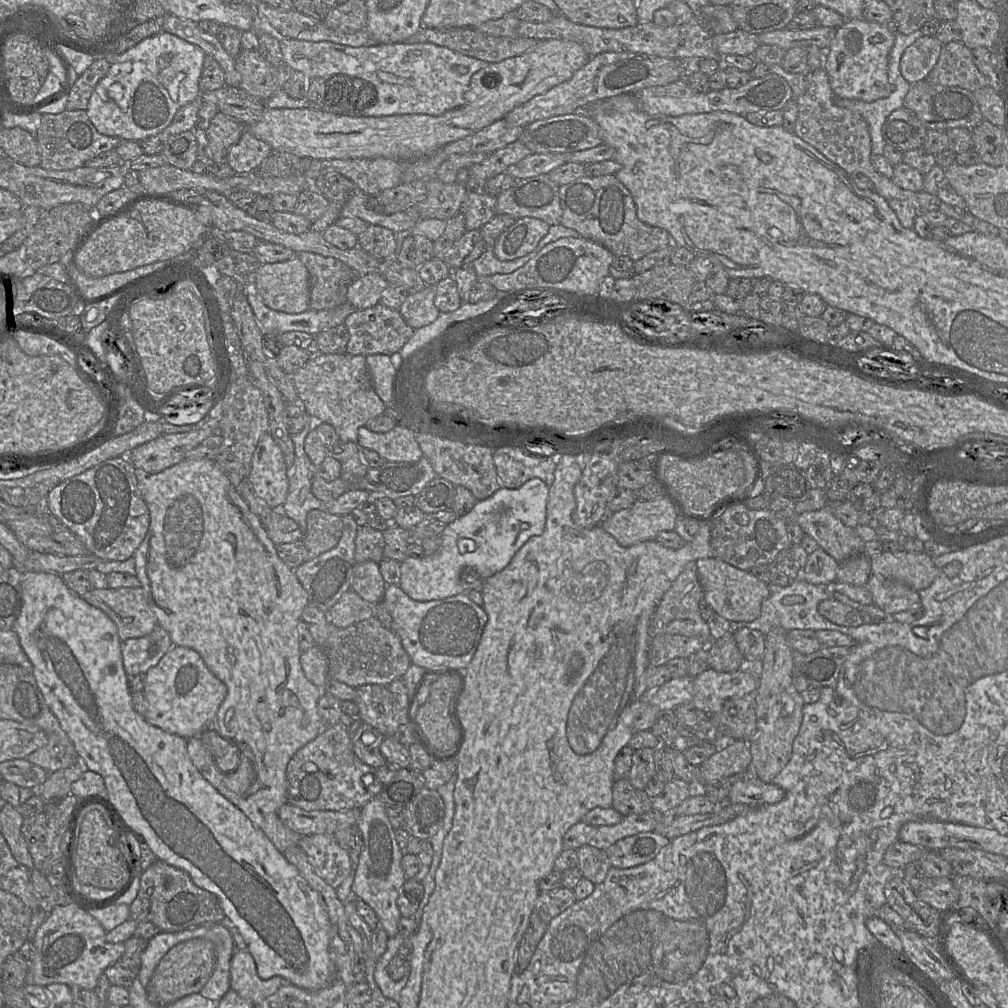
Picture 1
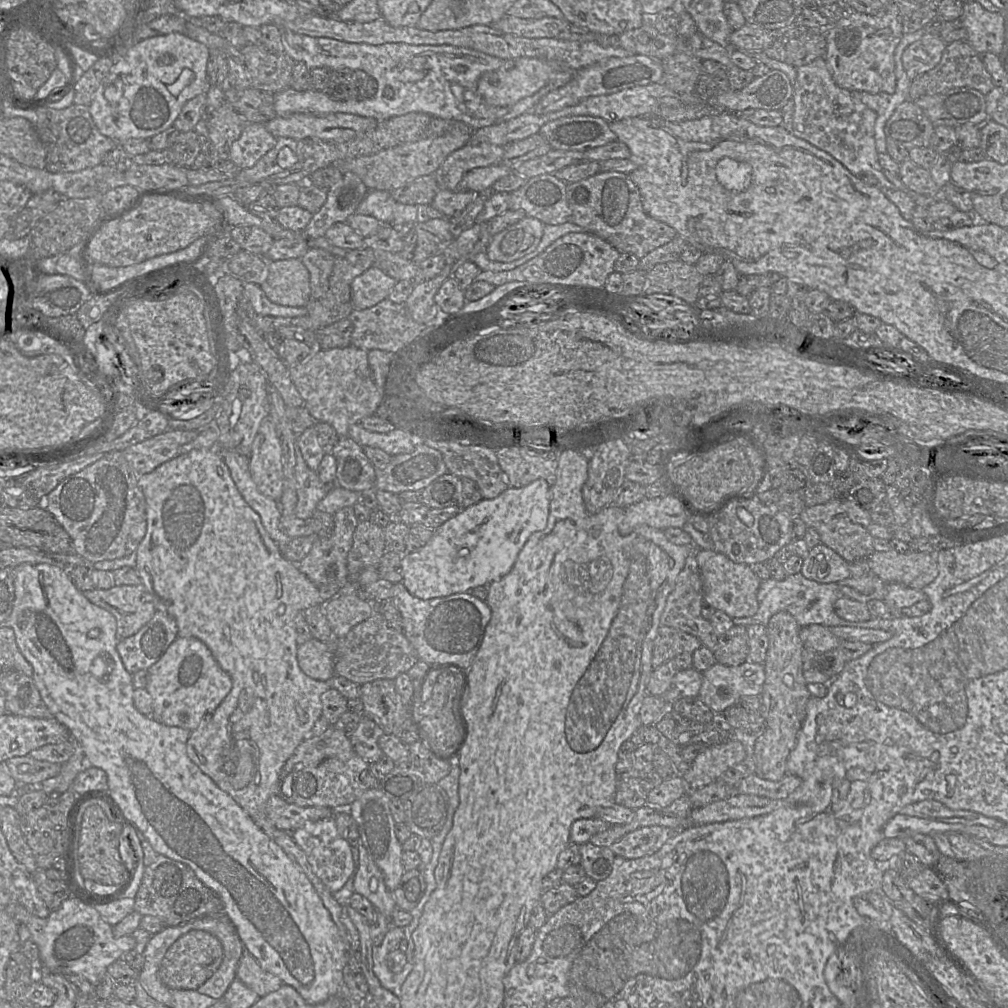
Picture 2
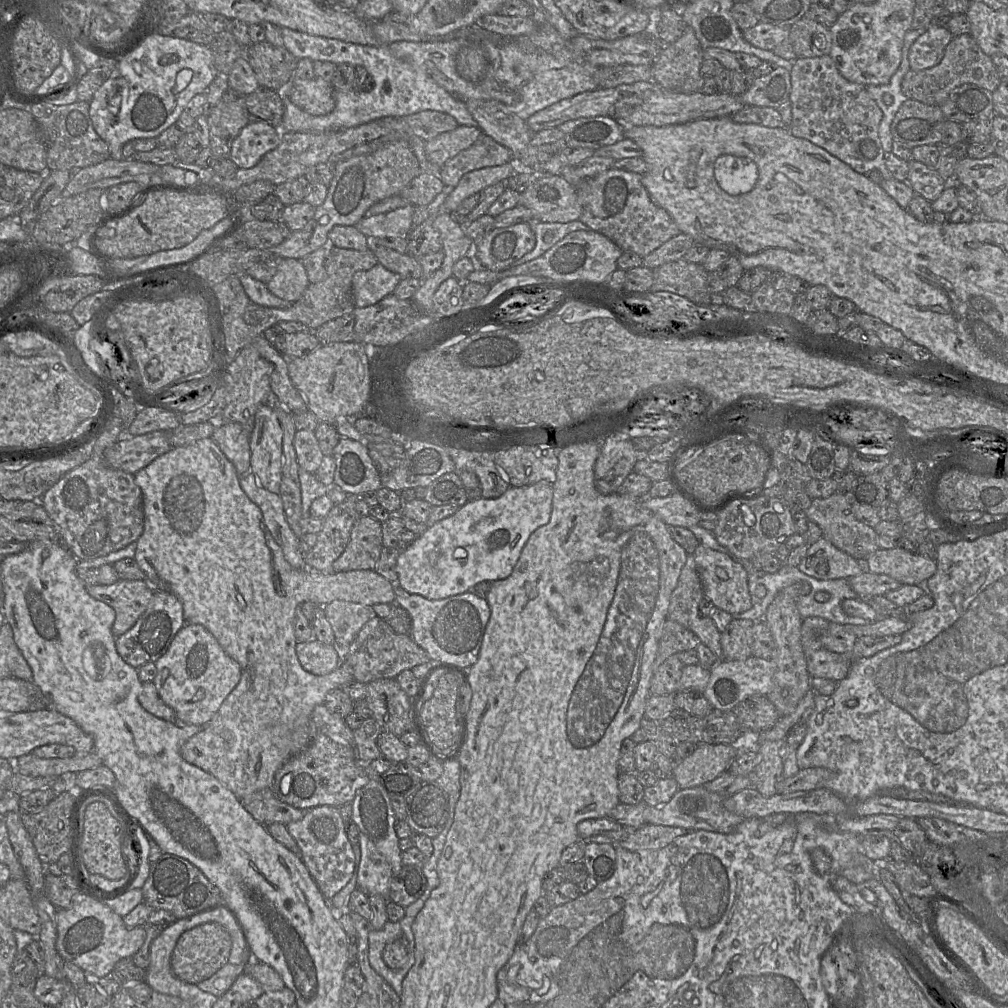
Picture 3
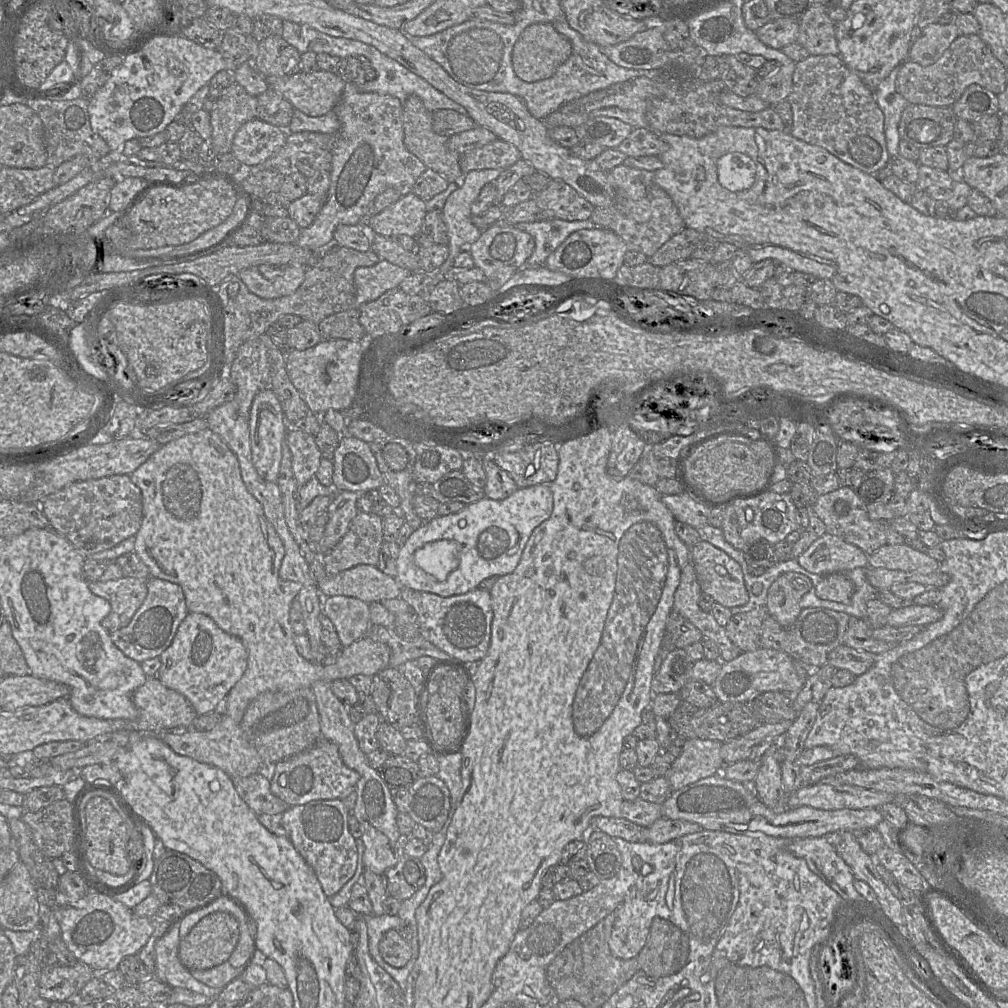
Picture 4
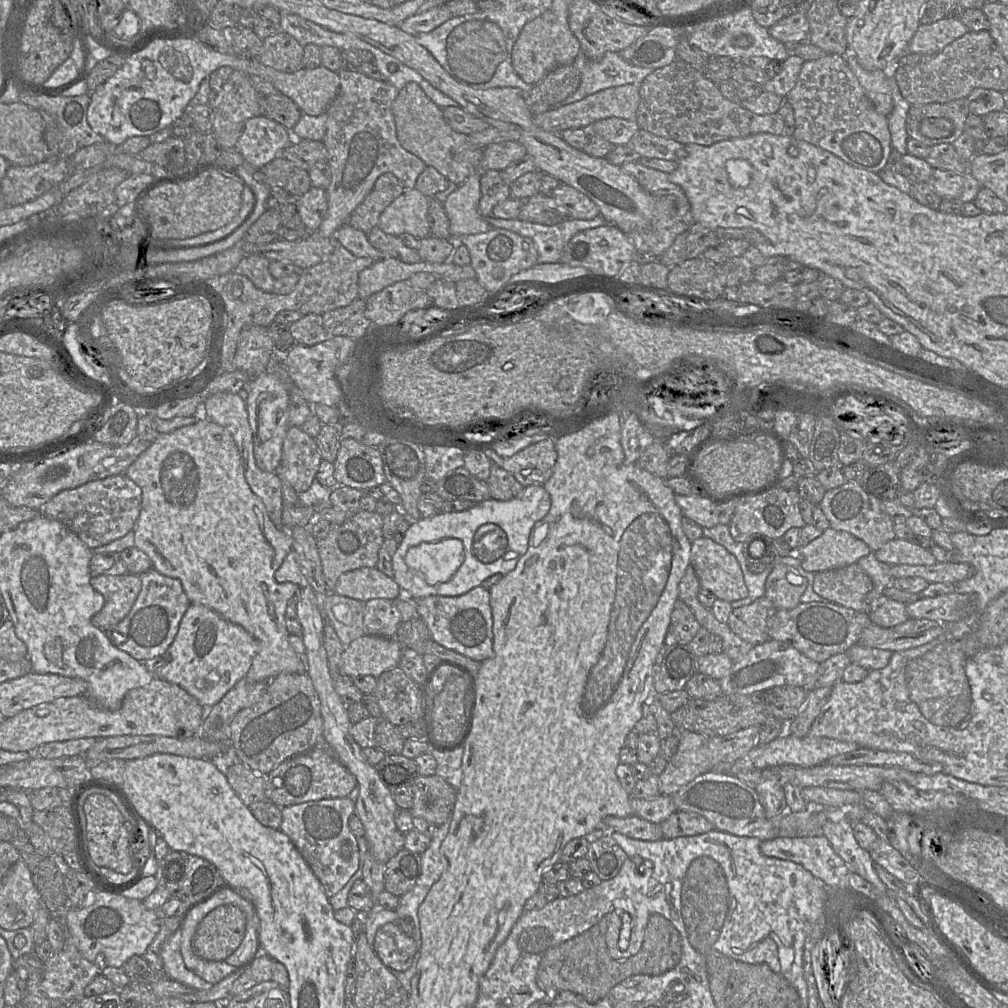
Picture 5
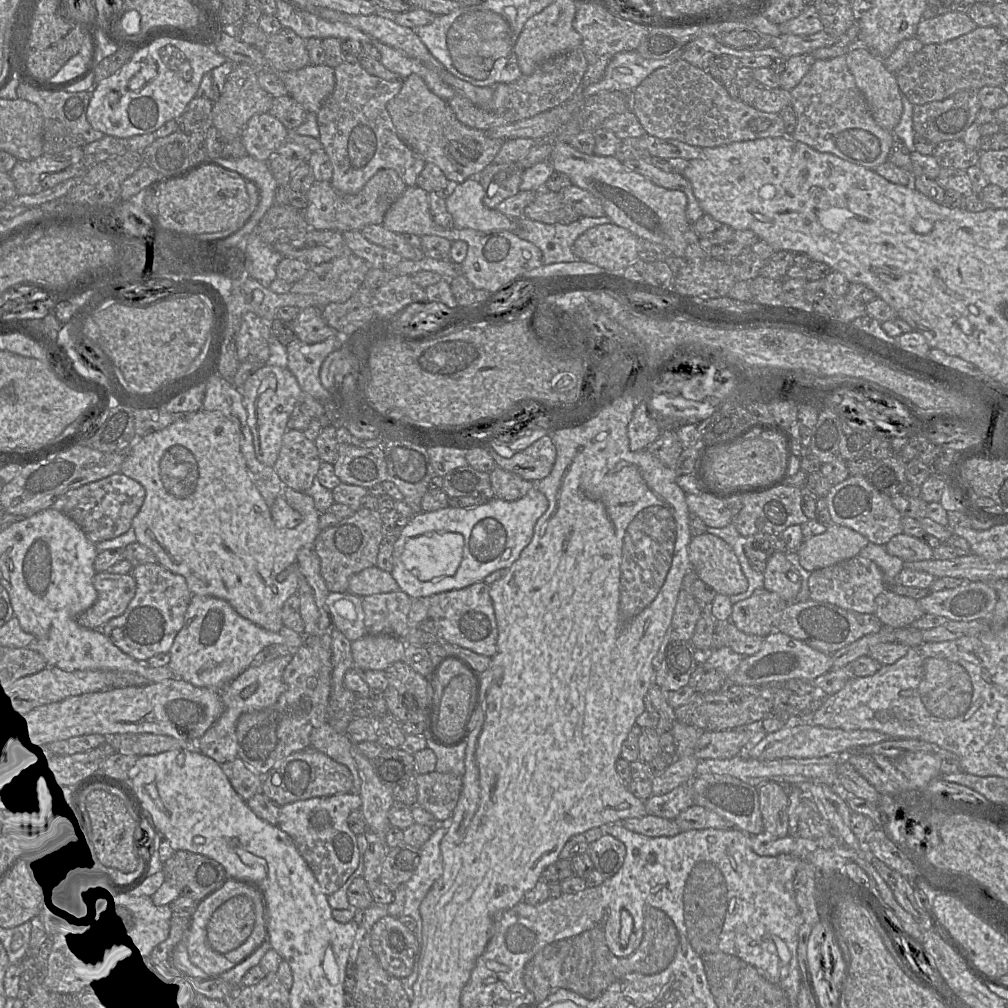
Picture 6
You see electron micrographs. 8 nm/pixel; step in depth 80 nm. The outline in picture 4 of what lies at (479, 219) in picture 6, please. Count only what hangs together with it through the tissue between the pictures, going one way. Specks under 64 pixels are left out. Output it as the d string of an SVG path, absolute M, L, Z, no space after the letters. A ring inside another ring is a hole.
M482 169L469 171L462 176L462 185L453 191L446 199L441 212L448 233L447 246L449 253L444 263L434 273L430 274L432 275L432 283L425 288L423 293L420 294L426 297L426 299L429 292L439 280L449 277L454 260L460 251L462 249L466 249L470 244L474 243L480 237L482 230L471 222L471 204L478 197L483 186L495 181L503 170L504 169Z

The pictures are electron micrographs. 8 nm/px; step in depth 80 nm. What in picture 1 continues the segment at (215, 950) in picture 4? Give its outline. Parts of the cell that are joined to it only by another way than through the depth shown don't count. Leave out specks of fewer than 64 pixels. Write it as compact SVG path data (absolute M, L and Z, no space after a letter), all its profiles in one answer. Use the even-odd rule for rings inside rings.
M192 938L172 947L155 968L145 988L149 1001L157 1007L164 1007L179 999L199 993L210 979L217 962L215 946L206 938Z

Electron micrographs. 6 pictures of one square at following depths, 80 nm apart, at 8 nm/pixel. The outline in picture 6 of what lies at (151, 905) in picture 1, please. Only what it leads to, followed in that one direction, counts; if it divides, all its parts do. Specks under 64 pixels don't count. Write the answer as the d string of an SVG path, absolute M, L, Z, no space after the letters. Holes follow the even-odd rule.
M176 851L163 863L165 881L175 886L180 896L200 901L223 886L226 871L215 860L190 851Z

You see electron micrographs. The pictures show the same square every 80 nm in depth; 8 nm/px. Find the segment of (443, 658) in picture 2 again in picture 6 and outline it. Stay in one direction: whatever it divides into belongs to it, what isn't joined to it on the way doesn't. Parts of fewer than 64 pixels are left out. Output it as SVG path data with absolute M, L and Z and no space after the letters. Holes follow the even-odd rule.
M480 581L466 588L440 592L427 597L427 601L428 619L434 622L442 639L480 655L492 657L496 653L498 630L487 584Z

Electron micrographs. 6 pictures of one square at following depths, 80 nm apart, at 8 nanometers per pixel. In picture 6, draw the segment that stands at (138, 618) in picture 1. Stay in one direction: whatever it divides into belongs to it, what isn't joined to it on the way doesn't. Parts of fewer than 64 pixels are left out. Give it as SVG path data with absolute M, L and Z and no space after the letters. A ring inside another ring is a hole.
M97 572L93 580L96 602L78 616L78 623L89 629L101 629L112 618L122 615L136 593L136 581L131 572L113 574Z

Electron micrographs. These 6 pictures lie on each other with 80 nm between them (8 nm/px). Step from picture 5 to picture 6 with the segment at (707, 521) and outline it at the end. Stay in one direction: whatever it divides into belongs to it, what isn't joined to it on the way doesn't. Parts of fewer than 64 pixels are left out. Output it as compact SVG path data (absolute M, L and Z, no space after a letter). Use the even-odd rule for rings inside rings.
M702 492L686 494L686 503L689 512L698 516L707 527L723 528L734 521L726 500Z

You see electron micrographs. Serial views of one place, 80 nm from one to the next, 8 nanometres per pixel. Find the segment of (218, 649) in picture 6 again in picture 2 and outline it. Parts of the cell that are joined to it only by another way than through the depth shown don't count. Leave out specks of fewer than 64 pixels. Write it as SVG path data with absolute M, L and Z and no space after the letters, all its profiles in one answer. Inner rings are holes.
M178 636L149 669L146 686L152 697L152 718L164 725L194 731L211 714L233 687L231 676L200 639Z

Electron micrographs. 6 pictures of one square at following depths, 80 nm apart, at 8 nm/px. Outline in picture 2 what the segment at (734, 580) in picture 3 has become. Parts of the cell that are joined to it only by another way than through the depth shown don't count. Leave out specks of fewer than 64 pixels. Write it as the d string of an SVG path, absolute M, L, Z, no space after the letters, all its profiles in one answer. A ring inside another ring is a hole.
M697 549L695 556L703 585L704 602L707 602L715 610L720 610L726 613L732 619L751 617L757 613L759 608L757 594L760 588L761 580L753 572L751 566L747 564L735 563L725 555L714 550Z

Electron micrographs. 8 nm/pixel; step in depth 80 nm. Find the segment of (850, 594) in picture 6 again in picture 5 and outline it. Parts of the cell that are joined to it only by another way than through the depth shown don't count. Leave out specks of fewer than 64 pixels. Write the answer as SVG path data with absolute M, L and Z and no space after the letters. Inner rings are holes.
M858 564L815 573L814 592L829 601L856 611L868 611L867 594L873 582Z

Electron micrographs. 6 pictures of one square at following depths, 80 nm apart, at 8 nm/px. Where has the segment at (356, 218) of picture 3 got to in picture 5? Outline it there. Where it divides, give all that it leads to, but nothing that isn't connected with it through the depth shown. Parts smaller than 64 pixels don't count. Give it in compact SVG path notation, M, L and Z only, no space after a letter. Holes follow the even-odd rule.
M341 69L339 91L325 114L326 132L322 140L328 153L331 182L326 190L328 207L316 233L320 237L334 237L336 231L347 224L353 210L372 190L375 181L385 173L395 175L404 190L415 187L418 176L426 166L432 166L449 182L462 184L468 176L479 172L483 149L469 143L468 135L454 131L443 117L443 108L437 106L415 82L401 90L383 80L376 80L360 71Z

